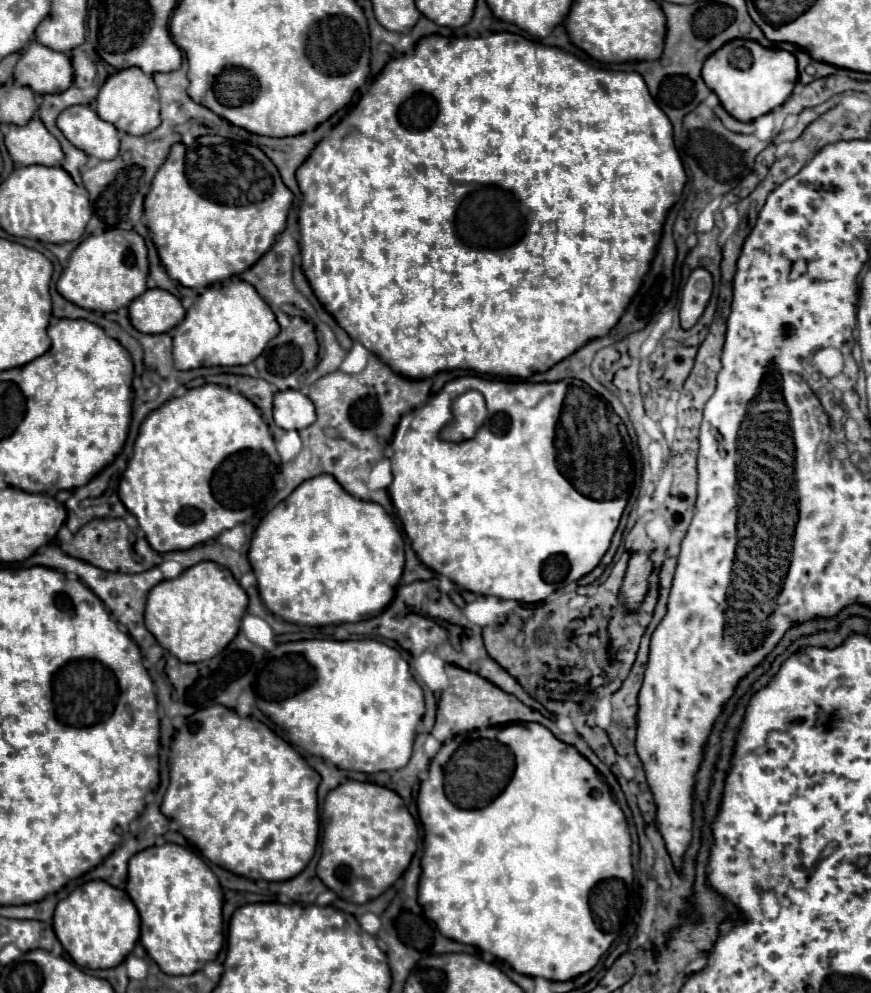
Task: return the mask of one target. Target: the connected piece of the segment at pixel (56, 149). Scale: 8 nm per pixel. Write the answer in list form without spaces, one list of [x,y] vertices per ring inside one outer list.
[[[39,116],[25,126],[9,126],[5,146],[17,166],[61,166],[65,158],[59,140],[45,128],[45,124],[41,124]]]

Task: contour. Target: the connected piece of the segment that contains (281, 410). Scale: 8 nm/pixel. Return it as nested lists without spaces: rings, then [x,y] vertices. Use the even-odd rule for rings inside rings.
[[[285,390],[275,394],[273,416],[275,424],[283,430],[303,430],[315,422],[315,408],[303,392]]]

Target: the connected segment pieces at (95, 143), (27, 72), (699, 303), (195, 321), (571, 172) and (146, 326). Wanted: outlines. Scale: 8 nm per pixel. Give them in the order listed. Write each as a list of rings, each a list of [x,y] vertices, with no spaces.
[[[71,106],[61,112],[57,126],[67,140],[89,156],[113,160],[119,154],[119,132],[113,124],[101,120],[89,106]]]
[[[33,40],[15,66],[15,84],[29,86],[37,94],[65,92],[73,82],[71,58],[65,52],[55,52]]]
[[[697,268],[691,272],[685,288],[683,288],[683,300],[679,308],[679,318],[681,318],[681,328],[689,330],[699,316],[703,314],[713,290],[713,280],[711,274],[705,268]]]
[[[235,280],[231,284],[215,284],[209,286],[203,294],[199,294],[197,302],[187,310],[185,320],[173,330],[173,358],[177,370],[193,370],[199,366],[241,366],[253,362],[267,346],[267,342],[277,336],[279,324],[271,312],[271,308],[261,300],[255,288],[243,280]]]
[[[497,32],[489,34],[489,40],[473,40],[473,38],[445,38],[445,40],[425,40],[421,38],[411,54],[403,54],[399,58],[391,58],[383,72],[373,78],[371,88],[361,96],[359,104],[353,108],[351,114],[347,114],[327,138],[323,138],[311,156],[303,162],[303,166],[297,170],[297,180],[299,188],[303,192],[303,204],[299,208],[299,232],[301,232],[301,256],[303,256],[303,272],[317,296],[317,300],[325,306],[325,310],[337,320],[337,324],[351,336],[351,340],[361,342],[367,350],[377,354],[383,362],[387,362],[393,372],[405,376],[405,378],[429,378],[441,370],[475,370],[481,374],[491,374],[491,376],[519,376],[527,378],[535,372],[545,372],[553,368],[553,364],[561,362],[563,358],[571,356],[577,348],[581,348],[585,342],[607,336],[609,330],[619,322],[621,314],[625,312],[627,304],[631,302],[633,294],[639,290],[643,276],[647,274],[653,258],[665,216],[669,208],[679,200],[681,190],[687,182],[685,168],[681,164],[681,158],[677,154],[675,142],[673,142],[673,126],[665,112],[657,108],[655,100],[649,96],[647,84],[641,74],[637,72],[613,72],[613,70],[601,70],[585,64],[577,56],[555,48],[555,46],[545,46],[535,40],[527,40],[517,34],[507,34],[507,32]]]
[[[151,288],[129,306],[131,324],[145,334],[163,334],[173,330],[185,316],[185,308],[177,296],[167,290]]]

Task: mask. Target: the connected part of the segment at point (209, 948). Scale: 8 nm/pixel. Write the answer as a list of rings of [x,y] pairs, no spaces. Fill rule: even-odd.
[[[159,844],[151,846],[129,860],[129,880],[127,894],[135,902],[141,914],[141,944],[147,954],[157,962],[157,966],[171,976],[193,974],[203,970],[203,966],[215,960],[221,951],[225,936],[223,930],[223,890],[211,868],[191,850],[179,844]]]

